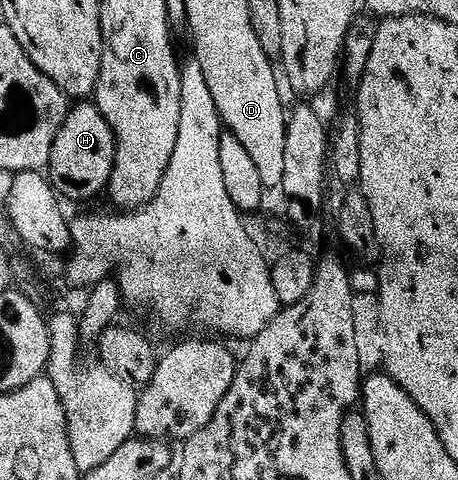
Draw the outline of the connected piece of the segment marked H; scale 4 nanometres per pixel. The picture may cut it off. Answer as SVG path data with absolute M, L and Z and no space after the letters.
M86 101L75 104L69 110L51 150L48 175L54 188L65 200L88 201L100 193L102 195L112 179L115 160L116 139L109 123L95 104Z

